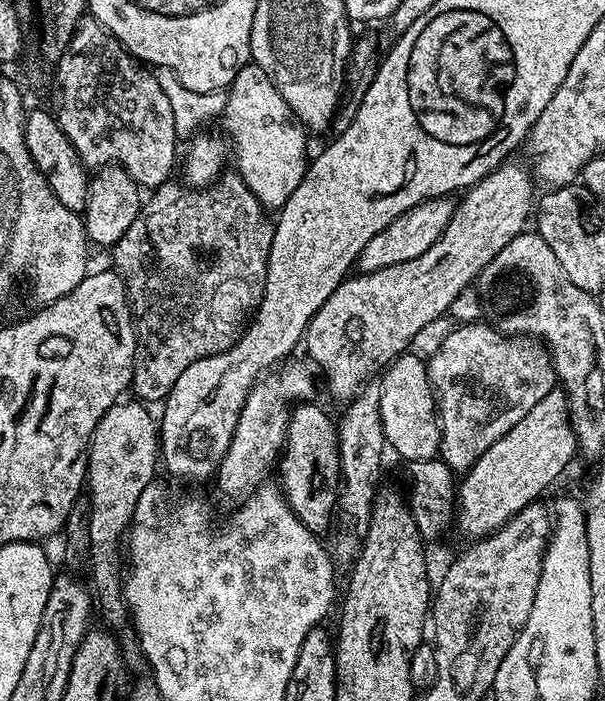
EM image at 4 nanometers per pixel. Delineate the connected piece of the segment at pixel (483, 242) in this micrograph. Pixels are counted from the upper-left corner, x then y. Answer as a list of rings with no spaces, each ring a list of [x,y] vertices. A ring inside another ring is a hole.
[[[505,162],[494,169],[489,176],[484,176],[477,184],[463,193],[464,196],[452,209],[452,217],[444,233],[426,250],[426,254],[418,254],[418,258],[410,258],[410,262],[398,262],[398,266],[386,266],[382,270],[360,272],[349,275],[322,302],[322,306],[308,323],[302,341],[303,347],[308,347],[307,359],[320,367],[324,380],[328,383],[328,392],[336,400],[351,402],[359,396],[363,384],[372,375],[384,370],[397,356],[407,353],[413,346],[412,339],[423,328],[428,328],[440,315],[447,313],[452,303],[466,288],[479,277],[480,271],[505,248],[515,236],[520,235],[529,227],[528,215],[534,212],[532,200],[532,184],[534,176],[520,164]]]

